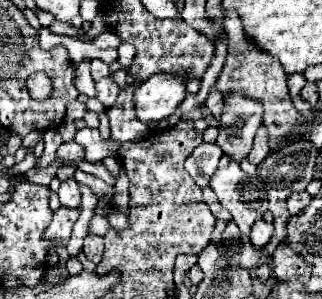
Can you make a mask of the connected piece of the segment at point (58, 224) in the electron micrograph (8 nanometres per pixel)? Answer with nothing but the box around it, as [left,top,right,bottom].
[44,206,80,246]

